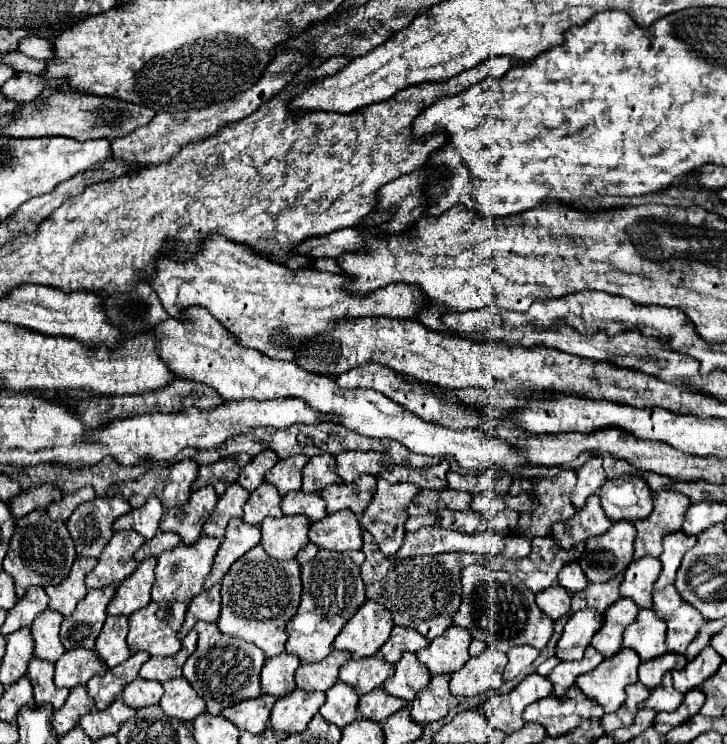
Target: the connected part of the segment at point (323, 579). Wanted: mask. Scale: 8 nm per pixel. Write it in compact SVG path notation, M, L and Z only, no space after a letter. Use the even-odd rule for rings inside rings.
M319 550L319 554L311 562L301 564L301 578L303 578L303 596L301 596L301 604L297 608L297 614L287 624L289 638L287 638L285 650L289 654L299 656L301 662L319 662L331 652L331 644L333 644L335 636L341 632L341 628L347 624L347 620L365 602L365 586L363 586L361 574L359 574L359 566L353 564L353 560L347 554L327 552L327 550Z

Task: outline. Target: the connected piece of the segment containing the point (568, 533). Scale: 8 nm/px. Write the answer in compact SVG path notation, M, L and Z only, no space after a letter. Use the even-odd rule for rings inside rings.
M589 496L587 504L581 510L577 510L573 518L553 524L549 536L555 540L555 544L569 550L579 542L585 542L587 538L605 534L605 530L611 528L611 524L613 522L603 514L599 496Z

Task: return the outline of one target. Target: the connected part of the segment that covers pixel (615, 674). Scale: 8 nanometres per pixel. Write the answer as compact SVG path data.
M623 648L619 654L605 658L595 670L579 676L577 686L593 696L607 714L615 712L627 698L625 686L637 682L639 664L639 656Z

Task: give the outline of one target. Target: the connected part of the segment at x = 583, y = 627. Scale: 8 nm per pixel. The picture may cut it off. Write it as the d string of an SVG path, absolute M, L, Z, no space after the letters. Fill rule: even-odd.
M581 610L575 612L565 628L563 636L557 642L557 658L561 660L579 660L583 658L585 648L589 646L595 632L603 626L603 614L599 610Z

